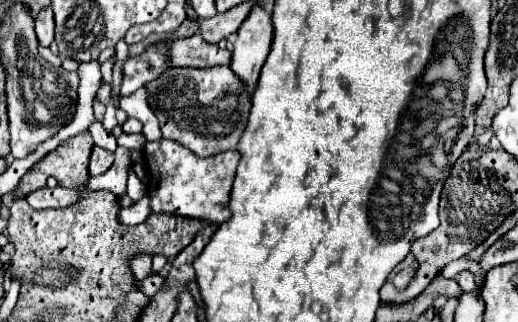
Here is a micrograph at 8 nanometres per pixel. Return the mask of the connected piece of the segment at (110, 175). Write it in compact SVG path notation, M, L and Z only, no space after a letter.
M117 147L115 163L103 175L91 177L89 183L87 183L87 189L93 189L93 191L107 189L107 191L113 191L119 197L125 195L125 191L127 191L127 167L129 165L131 165L129 151L125 147Z

